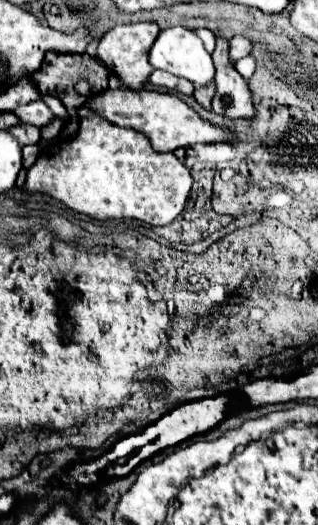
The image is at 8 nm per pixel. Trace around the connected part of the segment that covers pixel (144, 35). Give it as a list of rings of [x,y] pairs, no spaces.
[[[154,21],[148,23],[126,23],[126,25],[116,25],[112,27],[98,43],[98,59],[102,59],[106,63],[106,67],[112,67],[114,73],[118,75],[118,79],[132,87],[138,89],[152,73],[152,67],[148,63],[148,51],[154,43],[154,39],[158,37],[160,27]]]

